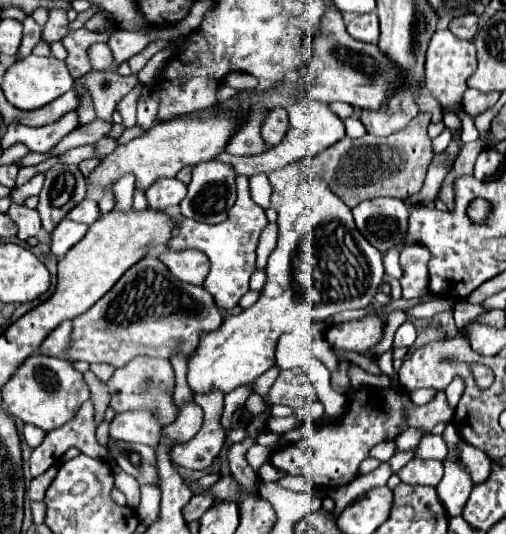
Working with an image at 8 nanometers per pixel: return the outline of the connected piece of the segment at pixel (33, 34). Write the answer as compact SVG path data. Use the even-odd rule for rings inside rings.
M30 16L22 22L22 26L24 26L24 38L22 38L18 56L28 56L32 52L32 48L42 40L42 26L38 26L34 22L34 18L30 18Z

